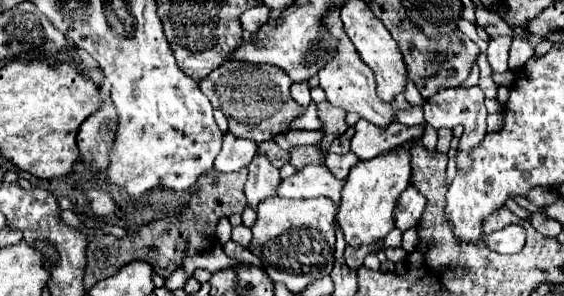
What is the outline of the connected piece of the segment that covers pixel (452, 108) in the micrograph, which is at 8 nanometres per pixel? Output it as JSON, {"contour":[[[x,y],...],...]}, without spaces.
{"contour":[[[478,87],[470,89],[444,89],[438,95],[424,101],[424,119],[436,130],[440,128],[454,128],[456,125],[464,125],[464,135],[460,137],[458,153],[456,153],[456,167],[458,171],[468,171],[468,165],[472,165],[472,149],[480,145],[480,141],[486,137],[486,109],[484,109],[484,93]]]}

